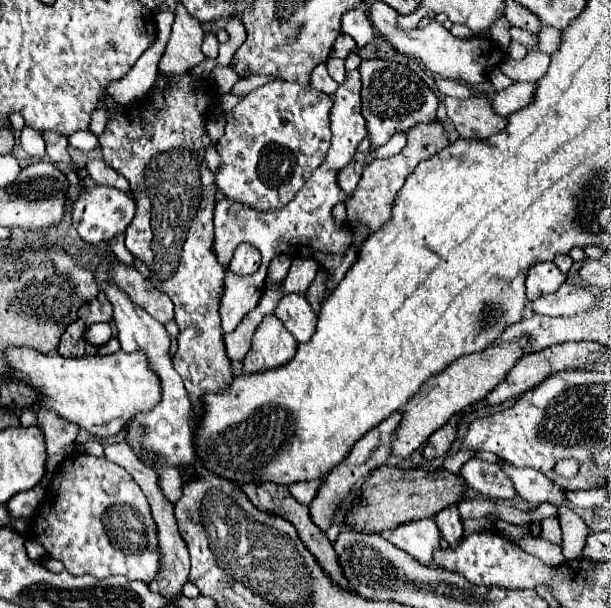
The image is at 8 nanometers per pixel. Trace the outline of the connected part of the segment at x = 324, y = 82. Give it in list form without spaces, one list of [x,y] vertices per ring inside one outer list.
[[[325,62],[313,70],[309,84],[313,84],[315,90],[321,90],[321,92],[325,92],[325,94],[329,94],[329,96],[331,96],[331,94],[337,90],[337,86],[339,86],[339,84],[329,76]]]

